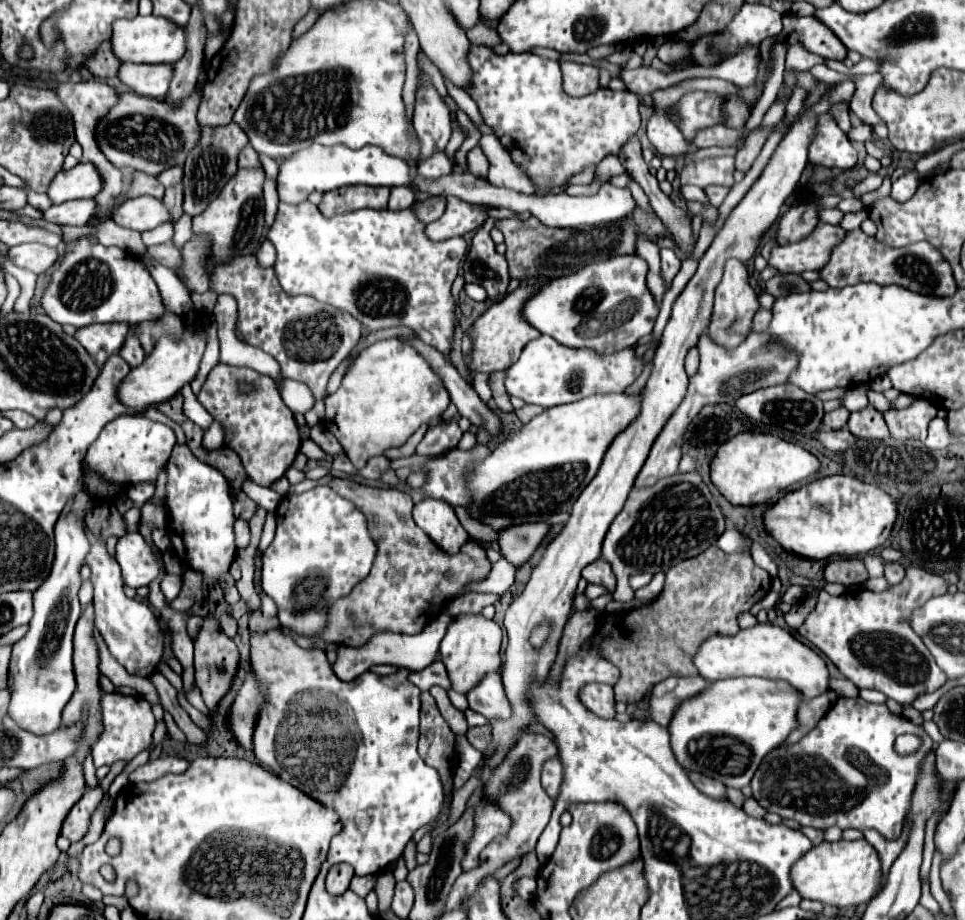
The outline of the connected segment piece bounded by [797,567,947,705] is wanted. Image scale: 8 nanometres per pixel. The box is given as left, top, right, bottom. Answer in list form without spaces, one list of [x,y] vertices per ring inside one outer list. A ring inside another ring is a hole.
[[[907,567],[905,579],[885,593],[849,591],[835,597],[821,591],[817,607],[797,633],[825,653],[857,687],[877,689],[889,699],[909,705],[919,695],[937,691],[947,681],[947,675],[935,663],[935,657],[921,637],[907,625],[905,617],[909,617],[915,607],[921,607],[931,597],[943,595],[945,591],[947,583],[943,577],[917,567]]]

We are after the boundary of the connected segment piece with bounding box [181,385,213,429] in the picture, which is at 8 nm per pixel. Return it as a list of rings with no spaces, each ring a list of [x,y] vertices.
[[[185,385],[185,387],[181,389],[181,395],[183,395],[183,413],[185,413],[193,423],[197,423],[199,427],[207,429],[209,423],[213,421],[213,417],[207,415],[207,411],[197,403],[197,399],[195,399],[195,395],[193,395],[193,391],[191,391],[191,387]]]

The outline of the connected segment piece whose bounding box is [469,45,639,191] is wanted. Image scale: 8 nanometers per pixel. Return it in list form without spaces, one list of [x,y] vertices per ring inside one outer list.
[[[471,45],[469,65],[473,69],[473,83],[469,95],[479,105],[485,123],[499,137],[503,147],[511,153],[513,161],[525,169],[541,191],[549,187],[563,187],[573,173],[579,173],[589,163],[599,163],[605,155],[621,149],[621,143],[639,129],[639,99],[629,91],[597,89],[587,97],[571,97],[563,91],[561,67],[557,61],[543,59],[535,53],[525,55],[495,55],[489,47]]]

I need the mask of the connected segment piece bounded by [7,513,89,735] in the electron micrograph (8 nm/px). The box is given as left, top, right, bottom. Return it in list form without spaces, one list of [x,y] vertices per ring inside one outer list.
[[[65,513],[57,519],[55,525],[55,563],[49,579],[33,593],[35,601],[35,613],[29,623],[27,635],[13,645],[13,655],[9,663],[9,681],[7,689],[11,691],[11,701],[7,707],[7,715],[25,731],[31,731],[35,735],[51,733],[61,723],[61,711],[71,699],[75,691],[75,673],[73,673],[73,629],[77,625],[77,619],[81,615],[77,591],[81,587],[81,559],[85,557],[85,551],[89,551],[89,541],[85,539],[85,531],[81,531],[81,519],[75,513]]]

